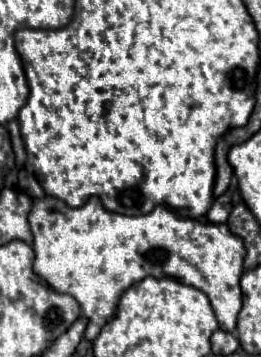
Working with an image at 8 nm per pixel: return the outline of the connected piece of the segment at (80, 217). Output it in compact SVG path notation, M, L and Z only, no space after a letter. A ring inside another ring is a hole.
M50 195L32 199L28 223L34 235L34 271L54 291L72 295L78 301L82 315L88 317L86 341L92 341L100 327L114 315L120 295L136 279L148 275L178 275L178 279L208 295L220 329L228 333L236 329L236 315L242 305L240 277L244 271L244 245L224 223L212 225L196 219L180 219L164 205L148 215L128 217L108 211L96 197L74 209ZM166 265L172 265L174 271L168 273Z

